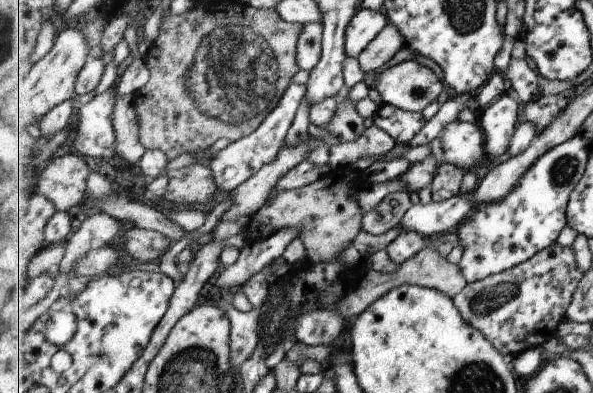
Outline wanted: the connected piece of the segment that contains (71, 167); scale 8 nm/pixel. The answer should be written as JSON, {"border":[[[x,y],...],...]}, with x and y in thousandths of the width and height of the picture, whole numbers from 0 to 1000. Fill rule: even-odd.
{"border":[[[130,389],[98,399],[73,420],[57,491],[78,499],[101,539],[113,539],[145,511],[145,450],[155,435],[143,399]]]}

